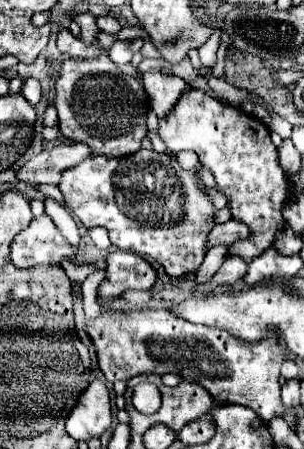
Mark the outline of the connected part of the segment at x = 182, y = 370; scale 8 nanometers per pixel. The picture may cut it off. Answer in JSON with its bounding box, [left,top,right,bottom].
[86,309,286,423]

